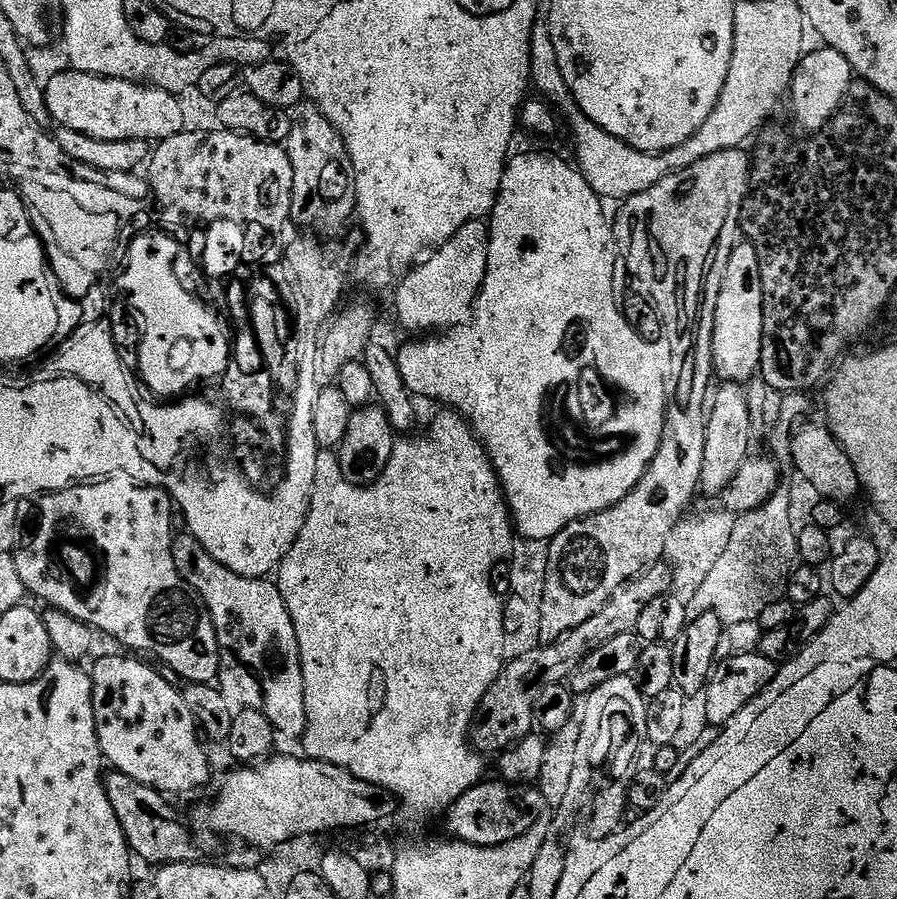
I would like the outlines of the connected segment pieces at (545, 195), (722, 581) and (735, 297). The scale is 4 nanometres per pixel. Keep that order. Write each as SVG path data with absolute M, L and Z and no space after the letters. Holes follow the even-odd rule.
M524 152L521 156L513 155L509 159L508 166L504 170L504 177L502 178L502 186L500 193L496 199L496 205L492 207L492 215L490 223L487 225L489 234L489 264L485 270L484 285L481 286L480 292L477 294L476 300L472 304L472 314L470 322L460 324L454 328L447 329L446 334L432 334L427 338L416 338L413 344L404 344L400 348L400 353L395 353L398 370L401 372L402 382L405 384L408 392L413 397L429 396L432 400L437 400L438 403L444 404L445 409L451 410L463 417L465 417L469 424L472 425L472 431L483 444L484 449L488 451L488 457L492 460L492 465L496 471L497 478L500 479L500 488L507 490L509 499L512 500L513 507L516 508L516 519L519 521L520 528L527 532L530 536L549 536L552 532L556 532L560 525L566 524L573 516L584 517L593 516L599 512L605 512L606 509L612 508L618 502L622 502L629 492L635 488L636 483L643 478L646 470L650 466L650 462L658 454L660 443L662 442L662 434L664 433L664 423L662 422L662 410L665 409L663 404L663 391L661 385L661 378L658 375L658 369L655 362L648 360L648 354L645 347L641 345L640 340L636 340L636 336L632 336L632 332L628 332L628 324L624 324L624 320L620 320L620 316L616 316L616 308L612 308L611 287L610 281L612 276L612 249L610 247L610 234L612 233L612 226L605 212L606 204L602 197L596 193L590 186L590 182L586 182L586 178L580 173L580 169L576 167L575 163L564 160L559 160L556 156L547 156L544 152ZM575 320L581 320L584 326L584 333L586 334L586 342L578 342L572 344L571 354L566 354L564 348L560 348L560 340L564 340L564 328L568 328L568 324L573 324Z
M778 490L760 508L735 517L729 545L687 601L687 619L713 612L725 626L756 622L762 610L785 599L788 580L798 564L798 532L792 529L792 500Z
M747 242L737 243L726 262L726 274L722 274L722 290L718 290L718 306L714 310L714 334L712 335L712 366L721 381L732 386L740 386L759 373L762 358L762 338L764 337L764 291L762 290L762 270L758 262L756 247Z

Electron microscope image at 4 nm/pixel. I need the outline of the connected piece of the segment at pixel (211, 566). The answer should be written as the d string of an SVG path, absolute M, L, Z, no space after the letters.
M190 534L177 535L172 550L185 585L198 594L210 623L216 627L216 637L223 649L218 677L220 691L229 701L240 703L241 709L262 709L277 730L288 724L288 712L284 709L287 704L292 704L296 718L303 717L304 675L298 634L279 587L268 578L234 574Z

